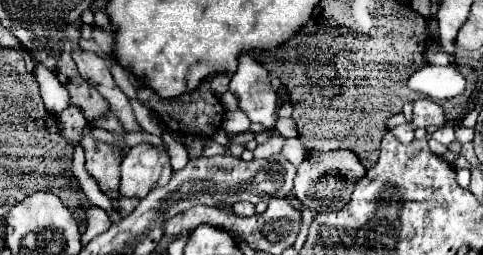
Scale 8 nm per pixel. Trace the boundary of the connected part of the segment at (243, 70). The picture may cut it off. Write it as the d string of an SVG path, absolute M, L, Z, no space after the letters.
M241 54L239 56L239 68L237 72L231 76L231 84L229 84L229 92L233 92L239 100L239 108L245 112L245 116L251 120L251 122L259 122L263 124L265 128L275 128L279 130L279 134L283 138L293 138L297 136L297 130L295 130L295 124L291 118L279 118L277 116L277 94L275 94L275 88L271 86L269 82L269 74L267 70L257 64L249 54Z

